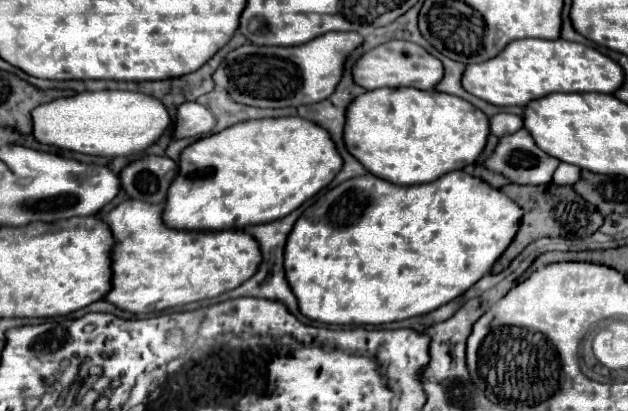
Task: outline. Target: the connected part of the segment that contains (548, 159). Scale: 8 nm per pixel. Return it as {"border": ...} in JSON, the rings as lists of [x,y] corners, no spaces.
{"border":[[[520,128],[518,132],[500,138],[496,150],[494,150],[492,156],[484,162],[484,168],[490,170],[490,172],[500,174],[500,176],[504,176],[504,178],[508,178],[512,184],[532,184],[532,186],[536,186],[536,184],[550,184],[550,182],[552,182],[552,174],[554,174],[554,170],[556,170],[558,164],[560,164],[560,160],[556,160],[556,158],[552,158],[550,154],[542,152],[542,150],[534,144],[534,140],[532,140],[532,136],[528,134],[528,130]]]}

